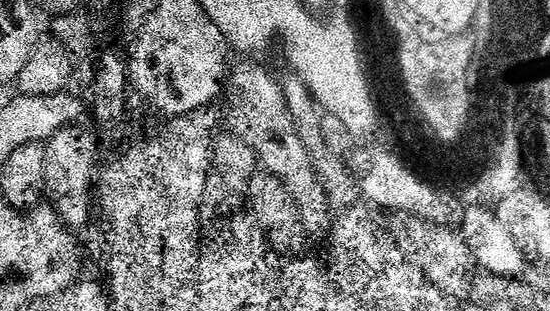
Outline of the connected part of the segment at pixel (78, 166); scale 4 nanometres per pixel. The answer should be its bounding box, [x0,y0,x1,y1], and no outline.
[43,124,99,231]

